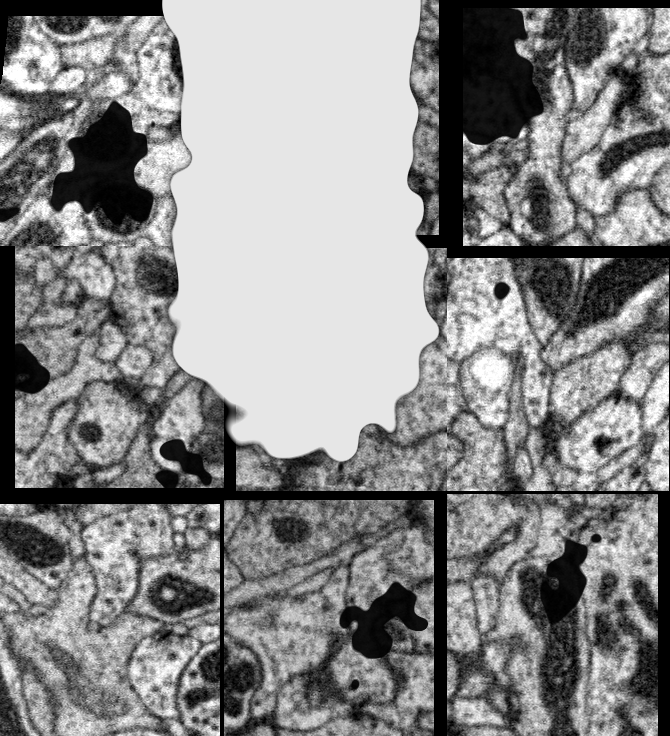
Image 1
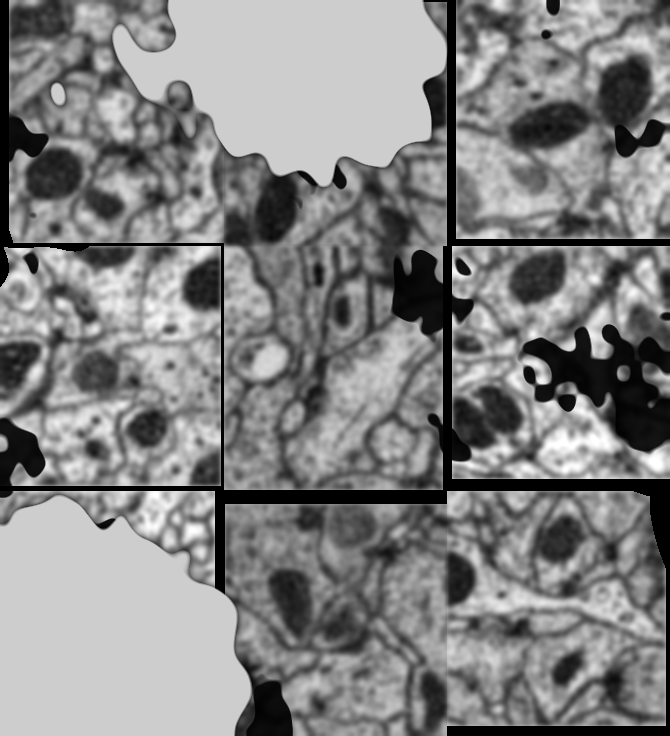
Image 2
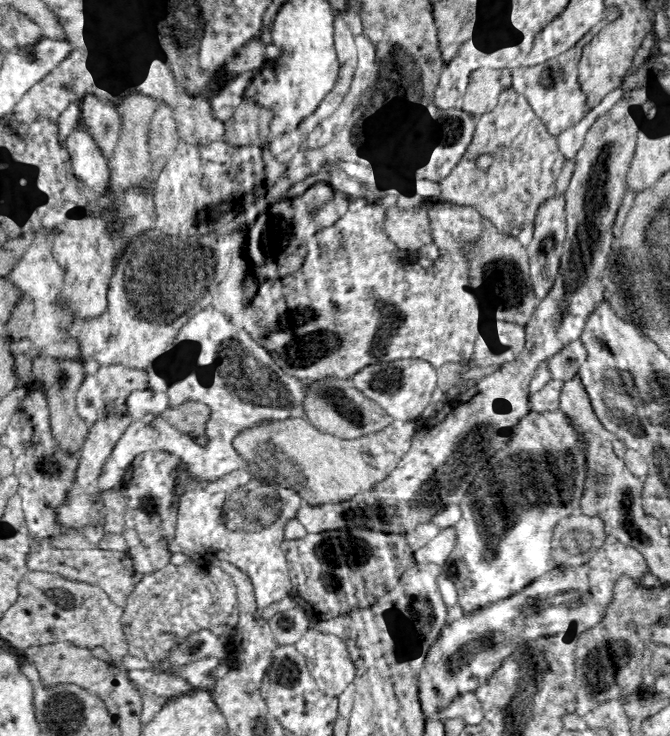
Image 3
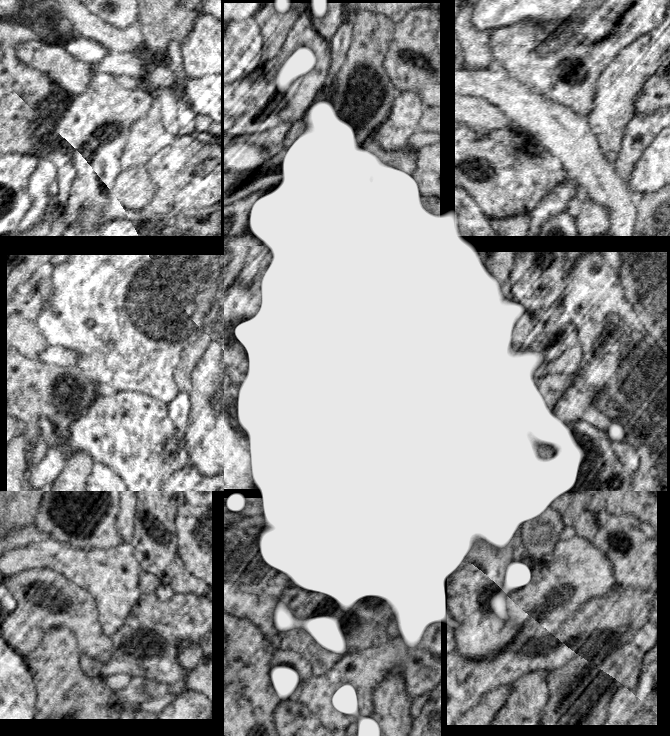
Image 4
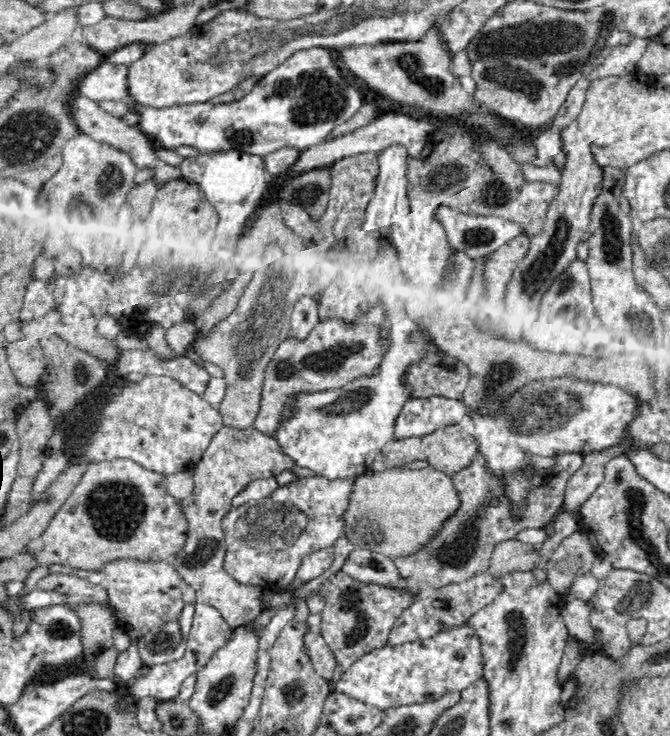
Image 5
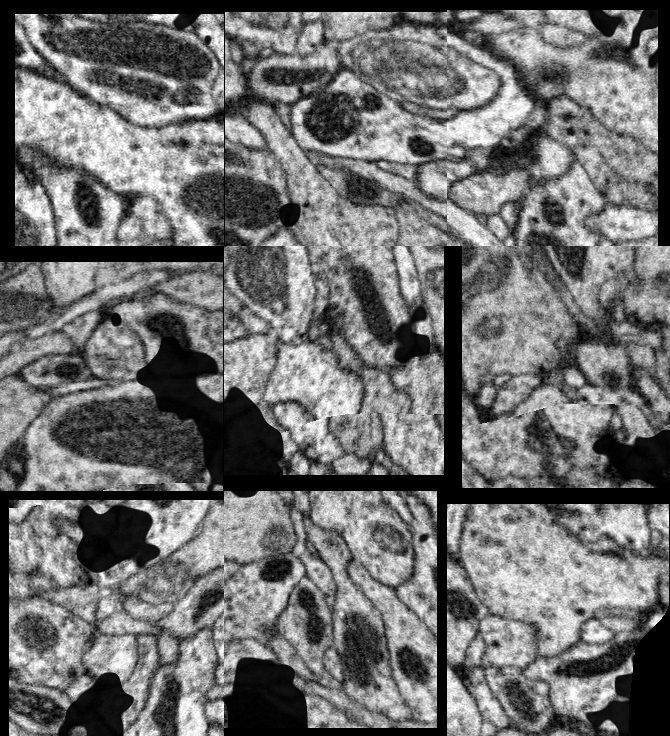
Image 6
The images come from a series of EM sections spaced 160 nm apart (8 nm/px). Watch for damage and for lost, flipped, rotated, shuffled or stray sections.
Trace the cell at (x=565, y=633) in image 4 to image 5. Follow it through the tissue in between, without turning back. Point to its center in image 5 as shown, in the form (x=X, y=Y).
(x=591, y=722)

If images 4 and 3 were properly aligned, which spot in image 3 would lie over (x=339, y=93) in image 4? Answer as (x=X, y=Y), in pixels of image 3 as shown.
(x=373, y=103)

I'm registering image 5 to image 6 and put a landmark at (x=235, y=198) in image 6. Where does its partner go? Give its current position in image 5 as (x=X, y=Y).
(x=441, y=184)

